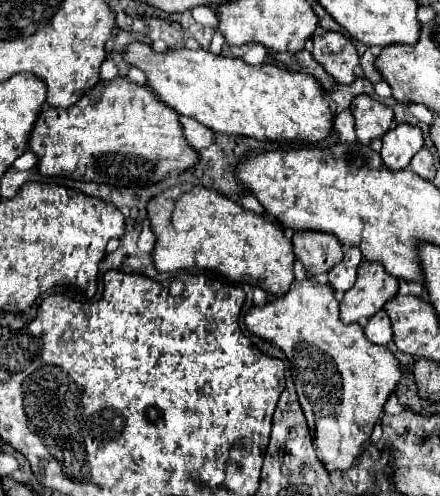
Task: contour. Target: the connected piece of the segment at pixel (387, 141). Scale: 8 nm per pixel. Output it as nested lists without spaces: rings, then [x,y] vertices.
[[[399,124],[397,128],[389,130],[381,140],[381,158],[385,166],[393,170],[407,168],[411,158],[423,148],[423,134],[417,126],[411,124]]]

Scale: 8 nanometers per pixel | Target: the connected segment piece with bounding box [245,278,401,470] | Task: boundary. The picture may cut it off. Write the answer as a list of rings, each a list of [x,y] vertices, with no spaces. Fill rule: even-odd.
[[[305,278],[303,282],[295,280],[287,294],[273,296],[261,308],[253,306],[245,314],[245,324],[253,334],[271,340],[285,352],[291,364],[299,402],[313,436],[317,458],[325,464],[327,470],[347,470],[353,466],[383,412],[383,404],[401,380],[399,360],[393,356],[393,352],[387,346],[369,342],[359,324],[343,324],[339,318],[339,302],[331,284],[319,284],[311,278]]]

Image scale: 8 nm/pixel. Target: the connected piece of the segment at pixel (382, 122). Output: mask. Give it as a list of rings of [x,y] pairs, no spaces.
[[[361,94],[353,100],[351,114],[355,118],[357,140],[361,144],[371,144],[371,140],[381,138],[393,122],[393,110],[367,94]]]

